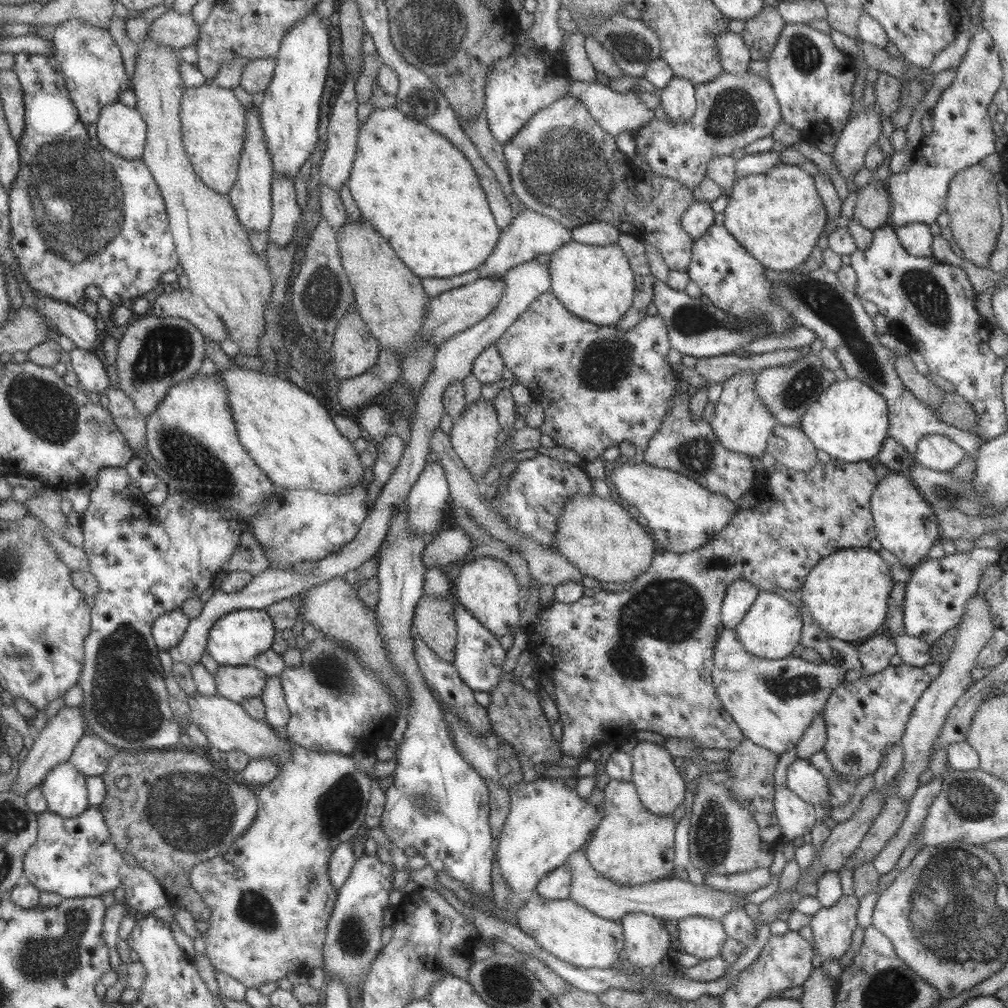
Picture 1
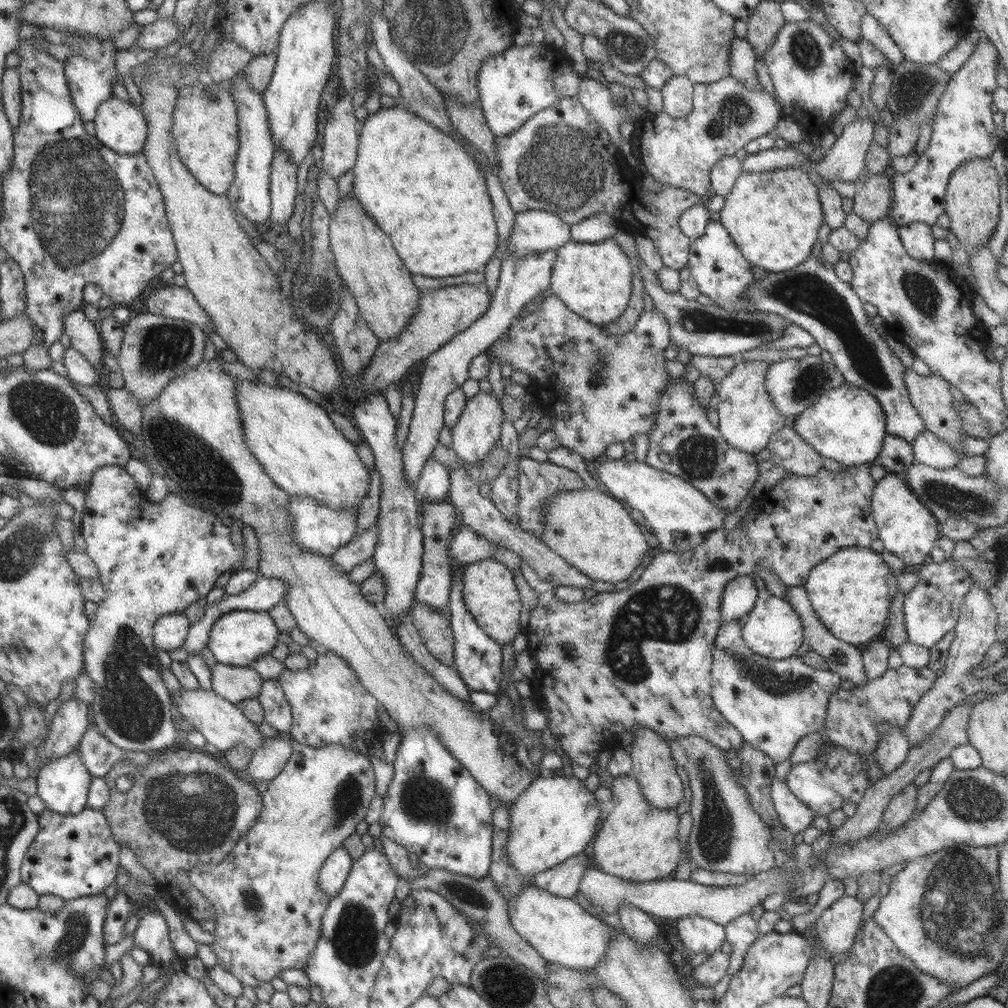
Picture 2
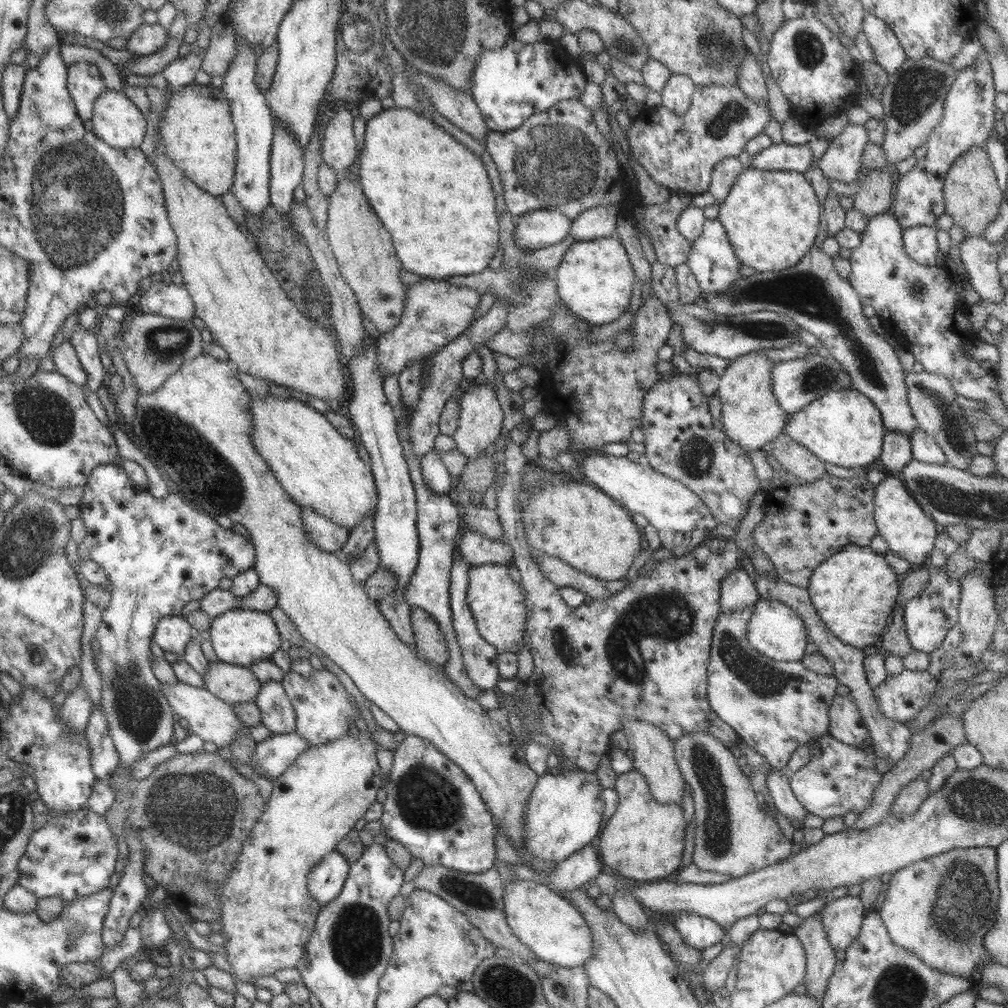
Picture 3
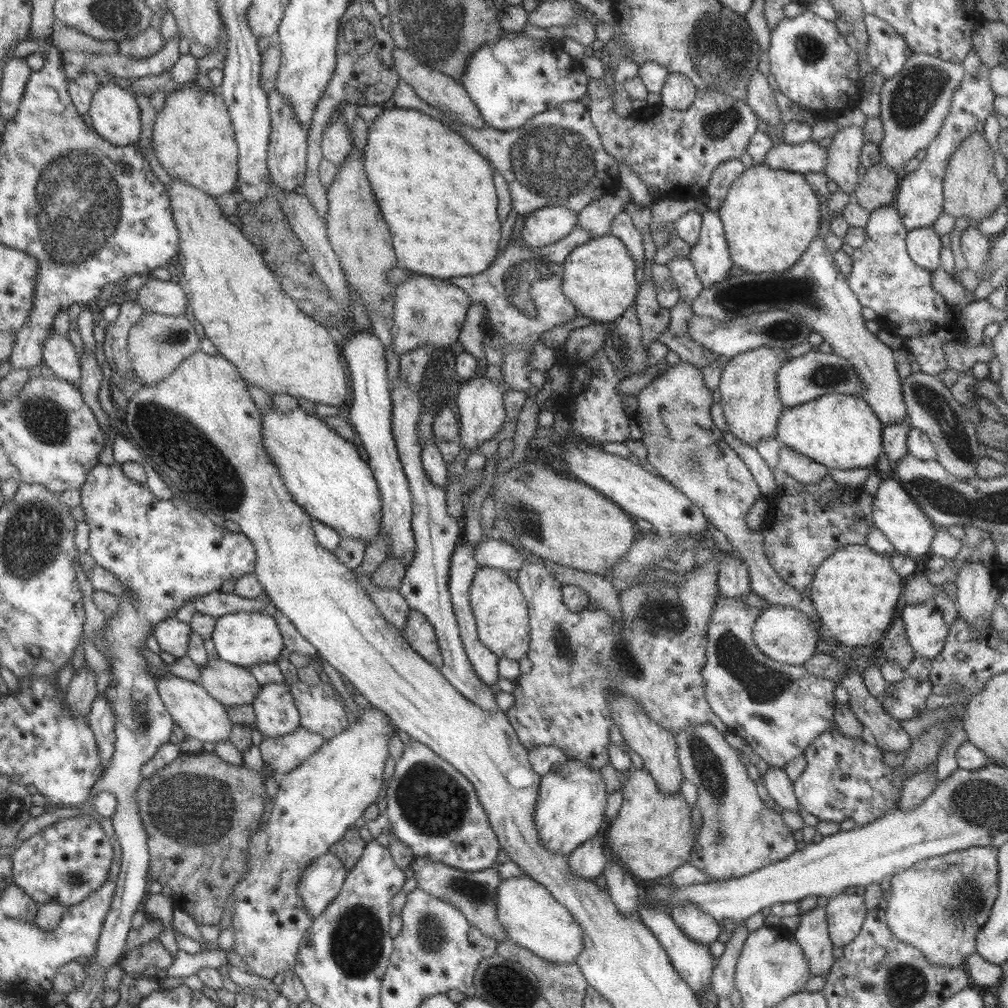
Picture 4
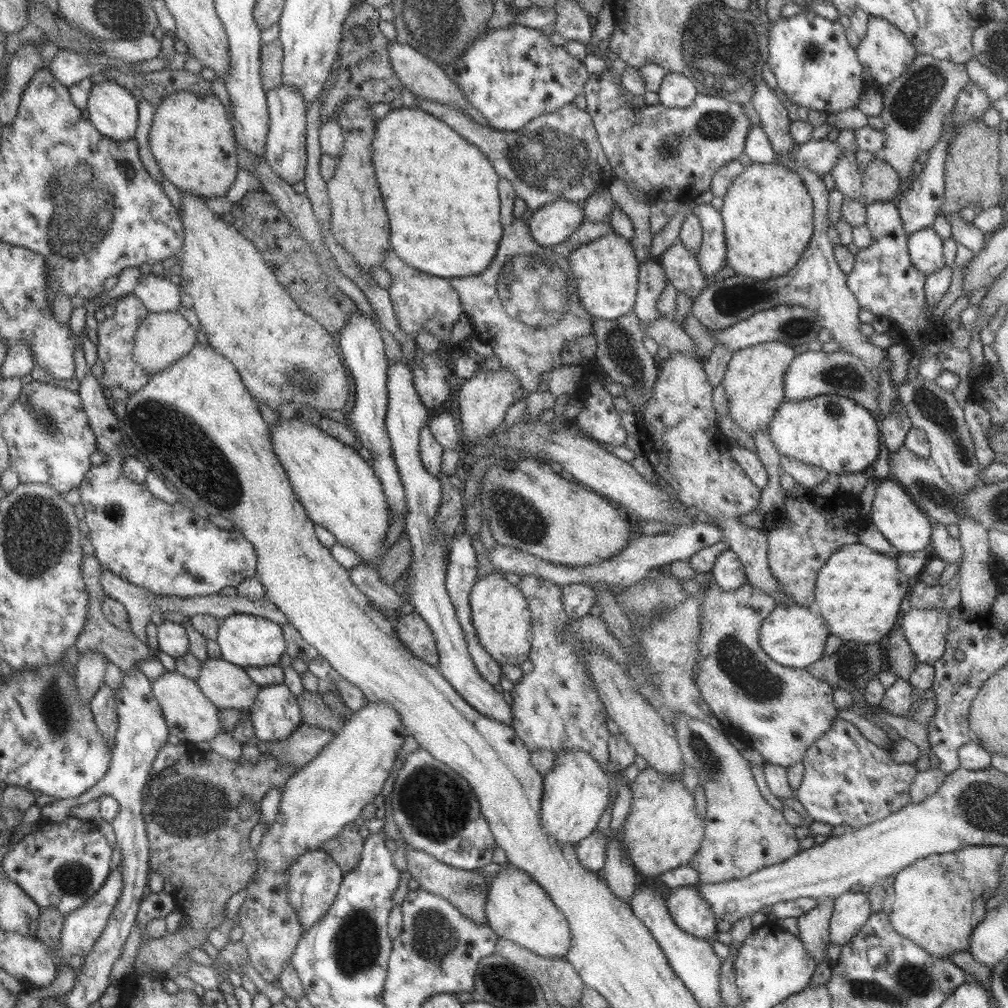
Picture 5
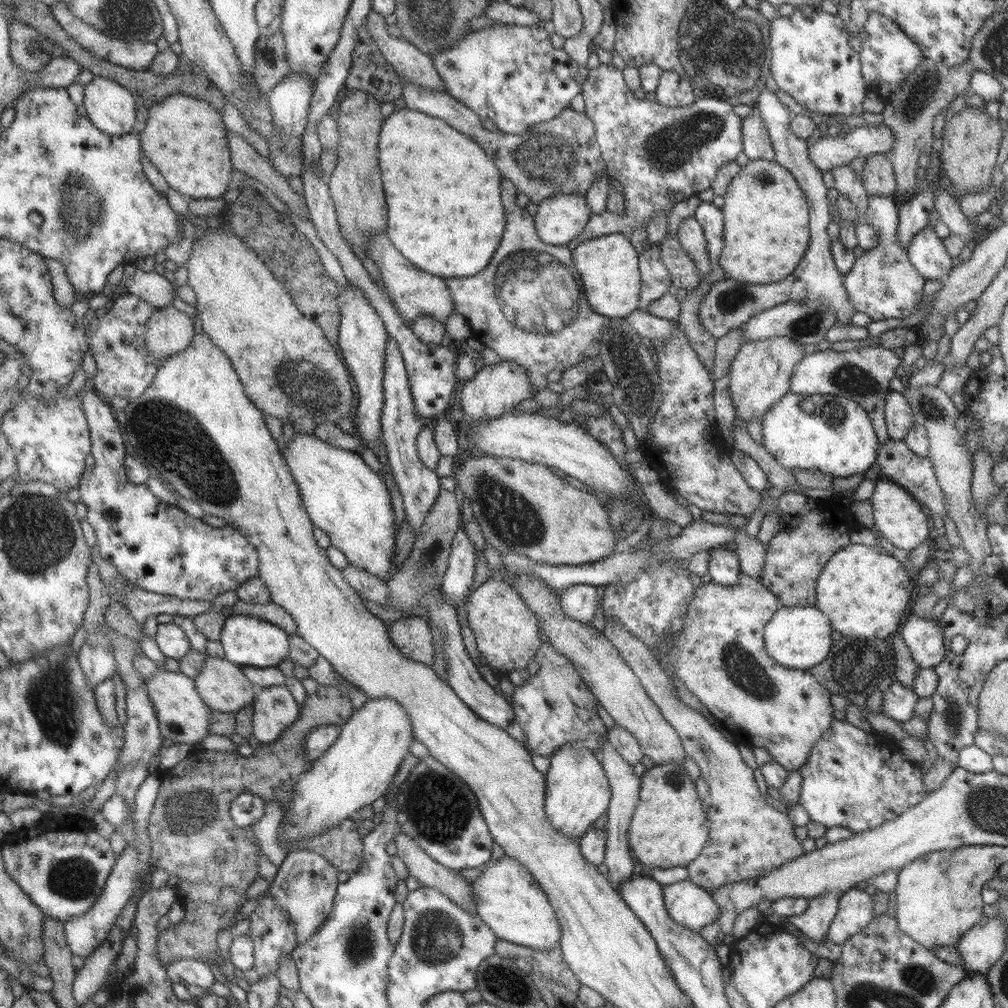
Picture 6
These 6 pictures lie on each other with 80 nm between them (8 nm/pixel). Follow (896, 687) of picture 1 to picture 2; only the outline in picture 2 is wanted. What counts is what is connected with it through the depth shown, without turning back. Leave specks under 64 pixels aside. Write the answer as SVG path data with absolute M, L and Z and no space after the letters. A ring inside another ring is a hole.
M901 665L895 670L888 669L881 677L868 680L861 686L846 690L837 689L829 697L824 720L823 732L829 739L829 746L840 746L846 751L858 754L867 770L874 764L872 756L878 741L876 726L887 723L892 727L903 729L913 707L932 687L935 680L934 672L927 667L917 670Z

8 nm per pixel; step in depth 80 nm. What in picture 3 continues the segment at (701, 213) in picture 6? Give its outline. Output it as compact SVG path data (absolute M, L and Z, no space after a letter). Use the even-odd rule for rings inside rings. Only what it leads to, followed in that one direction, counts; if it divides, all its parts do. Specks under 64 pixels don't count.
M716 218L703 221L701 234L690 243L689 256L684 263L696 278L701 292L707 294L723 292L733 281L741 277L737 273L737 268L741 264L734 255L723 225Z

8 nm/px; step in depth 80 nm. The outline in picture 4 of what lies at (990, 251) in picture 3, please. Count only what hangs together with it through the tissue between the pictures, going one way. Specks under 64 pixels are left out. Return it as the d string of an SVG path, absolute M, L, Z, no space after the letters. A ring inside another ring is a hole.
M969 225L960 233L960 251L967 263L967 269L974 272L979 282L988 279L991 272L984 266L984 260L990 251L991 241L973 225Z

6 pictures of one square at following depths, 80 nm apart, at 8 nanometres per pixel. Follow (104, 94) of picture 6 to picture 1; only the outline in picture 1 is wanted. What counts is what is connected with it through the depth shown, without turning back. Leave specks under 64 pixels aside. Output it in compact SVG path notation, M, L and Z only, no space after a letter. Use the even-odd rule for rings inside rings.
M122 102L105 105L98 114L97 140L111 153L132 159L140 158L146 141L146 124L134 107Z

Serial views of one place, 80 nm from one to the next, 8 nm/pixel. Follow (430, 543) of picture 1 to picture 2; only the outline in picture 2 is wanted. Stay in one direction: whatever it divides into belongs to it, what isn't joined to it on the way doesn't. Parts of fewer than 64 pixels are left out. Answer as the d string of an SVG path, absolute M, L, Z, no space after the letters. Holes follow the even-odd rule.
M459 526L453 532L447 546L447 554L450 556L450 560L453 558L461 565L479 562L486 558L493 559L493 551L496 547L494 543L485 540L464 526Z

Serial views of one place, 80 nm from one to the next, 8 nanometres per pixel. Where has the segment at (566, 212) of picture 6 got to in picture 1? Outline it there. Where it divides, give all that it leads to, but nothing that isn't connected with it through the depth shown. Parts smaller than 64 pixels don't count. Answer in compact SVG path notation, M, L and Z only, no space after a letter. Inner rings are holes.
M523 209L514 215L509 226L500 230L500 235L493 247L492 253L489 254L485 262L477 270L481 277L488 278L491 273L499 277L509 267L534 260L537 254L550 255L569 241L571 241L570 229L566 226L547 215Z

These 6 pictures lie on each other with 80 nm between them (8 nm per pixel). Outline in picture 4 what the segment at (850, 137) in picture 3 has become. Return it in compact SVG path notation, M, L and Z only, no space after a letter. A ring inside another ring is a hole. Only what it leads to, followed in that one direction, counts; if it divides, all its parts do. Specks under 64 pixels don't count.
M847 126L839 129L828 146L828 155L824 166L824 174L835 182L839 191L855 194L860 176L857 168L860 163L860 148L864 145L863 129Z

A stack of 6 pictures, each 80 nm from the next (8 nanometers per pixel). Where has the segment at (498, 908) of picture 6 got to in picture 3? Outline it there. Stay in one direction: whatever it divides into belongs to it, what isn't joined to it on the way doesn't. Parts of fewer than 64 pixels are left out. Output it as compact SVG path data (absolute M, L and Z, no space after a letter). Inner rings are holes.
M517 880L513 884L505 886L503 889L503 915L505 915L505 923L509 927L510 932L525 946L529 947L529 951L533 953L533 957L538 960L550 962L551 964L571 968L584 963L591 954L591 930L588 923L577 913L575 907L570 906L569 902L558 896L557 892L553 892L533 880Z

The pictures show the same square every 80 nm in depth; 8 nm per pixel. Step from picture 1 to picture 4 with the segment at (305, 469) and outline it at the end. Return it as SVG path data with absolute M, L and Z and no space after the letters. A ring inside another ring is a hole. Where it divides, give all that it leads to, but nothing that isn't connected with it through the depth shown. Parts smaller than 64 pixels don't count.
M271 406L261 416L261 444L265 447L265 454L277 468L292 499L310 518L323 522L323 525L333 529L344 541L359 539L369 544L379 536L382 519L380 494L367 462L359 458L357 449L351 442L337 436L316 414L309 416L299 407L281 413Z

